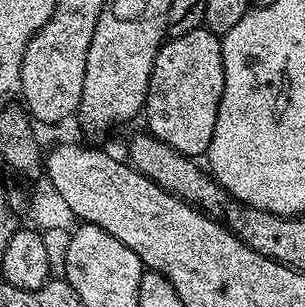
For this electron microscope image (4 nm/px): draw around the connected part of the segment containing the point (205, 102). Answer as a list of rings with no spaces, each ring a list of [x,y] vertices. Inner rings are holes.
[[[200,28],[164,41],[153,64],[145,107],[146,129],[152,138],[188,156],[206,155],[211,146],[219,104],[225,88],[220,35]]]

